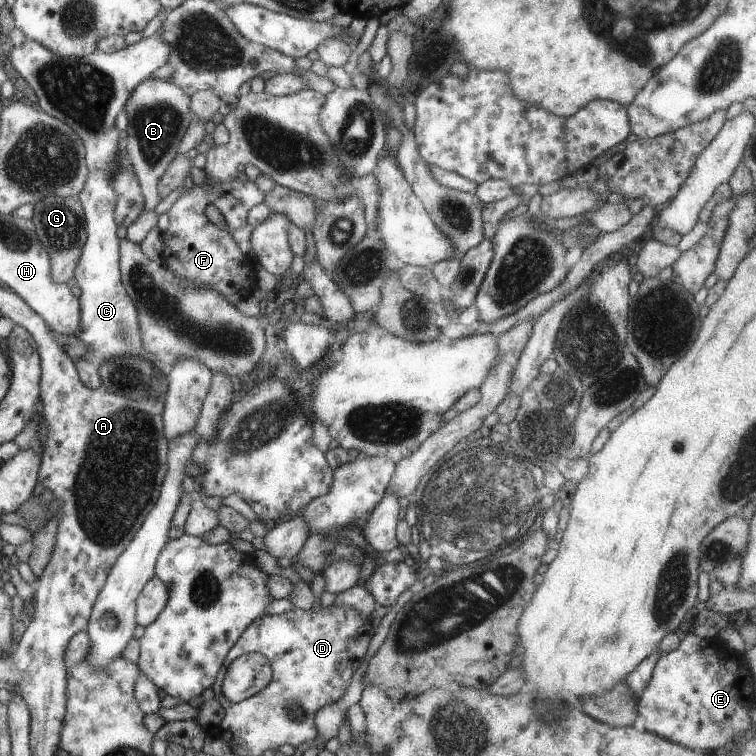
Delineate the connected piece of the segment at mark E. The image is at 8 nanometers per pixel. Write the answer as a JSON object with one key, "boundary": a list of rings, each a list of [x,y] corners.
{"boundary":[[[689,632],[679,639],[679,646],[675,650],[661,654],[645,690],[637,699],[636,712],[643,717],[645,731],[669,740],[673,744],[701,752],[710,752],[724,745],[729,746],[744,741],[752,727],[747,708],[753,703],[750,669],[745,664],[744,656],[731,650],[717,636],[713,639],[701,640]]]}

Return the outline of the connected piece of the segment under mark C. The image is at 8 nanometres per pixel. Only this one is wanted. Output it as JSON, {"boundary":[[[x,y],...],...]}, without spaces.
{"boundary":[[[154,33],[148,38],[142,38],[138,42],[126,45],[119,51],[113,53],[91,52],[82,58],[67,58],[67,56],[57,56],[49,52],[47,48],[40,46],[33,40],[26,39],[23,44],[13,46],[9,51],[10,64],[12,68],[31,87],[38,99],[41,111],[46,110],[50,116],[68,125],[73,133],[81,140],[84,150],[84,160],[87,168],[85,184],[78,195],[78,200],[82,207],[85,224],[85,243],[81,246],[81,255],[77,258],[73,278],[75,286],[79,288],[79,332],[75,334],[79,342],[83,342],[85,348],[89,348],[79,360],[85,360],[89,364],[103,364],[105,360],[135,356],[147,360],[155,372],[163,374],[166,371],[161,363],[158,363],[151,354],[145,352],[139,334],[139,320],[137,320],[137,308],[133,300],[129,299],[129,294],[121,284],[121,274],[119,267],[117,225],[115,223],[115,202],[117,194],[115,188],[111,188],[111,178],[119,170],[119,158],[117,152],[124,149],[126,144],[119,137],[119,130],[115,128],[115,120],[121,112],[130,93],[145,79],[148,79],[156,69],[165,65],[169,56],[169,44],[165,44],[159,36]]]}

